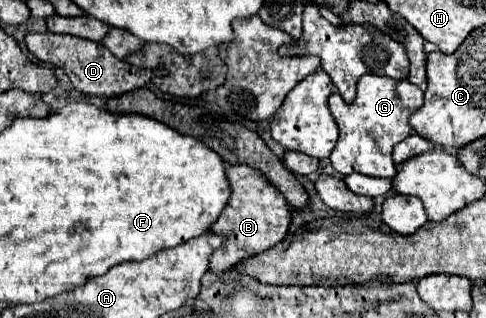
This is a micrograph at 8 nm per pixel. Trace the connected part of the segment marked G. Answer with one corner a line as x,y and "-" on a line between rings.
362,75
358,79
358,93
352,103
346,103
340,93
328,99
330,113
338,125
338,141
332,149
330,163
342,173
362,173
370,177
394,177
396,165
392,161
392,147
412,133
408,117
424,103
420,87
410,81
396,81
378,75

